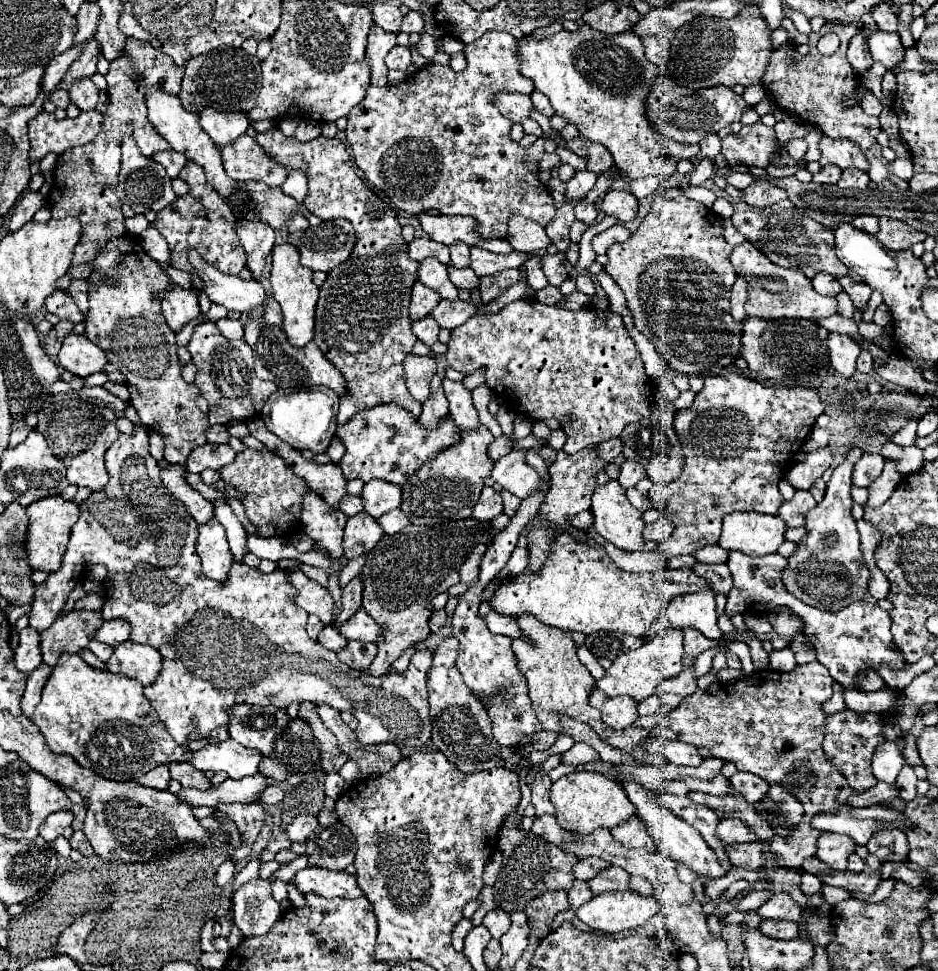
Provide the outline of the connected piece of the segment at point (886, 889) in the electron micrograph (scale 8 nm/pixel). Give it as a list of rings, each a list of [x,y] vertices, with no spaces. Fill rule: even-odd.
[[[889,878],[887,880],[884,880],[880,883],[880,885],[877,887],[875,892],[872,894],[861,894],[861,893],[853,893],[851,892],[851,895],[853,897],[867,902],[880,902],[887,897],[889,897],[891,891],[893,890],[895,881],[893,879]]]

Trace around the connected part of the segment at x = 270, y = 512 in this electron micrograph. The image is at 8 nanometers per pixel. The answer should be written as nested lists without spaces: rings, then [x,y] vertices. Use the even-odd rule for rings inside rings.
[[[245,449],[237,453],[233,463],[219,469],[219,475],[225,485],[237,489],[243,495],[241,503],[245,507],[245,515],[259,537],[285,537],[301,525],[303,495],[309,487],[305,485],[305,481],[293,477],[293,473],[285,469],[281,457],[273,457],[273,453],[269,453],[267,449]]]

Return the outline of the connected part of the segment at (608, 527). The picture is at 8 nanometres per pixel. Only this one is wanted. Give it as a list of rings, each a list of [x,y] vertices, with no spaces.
[[[609,481],[607,485],[603,487],[597,487],[595,493],[593,493],[593,515],[595,515],[595,529],[597,533],[613,543],[617,549],[623,549],[623,551],[643,551],[647,545],[649,547],[655,547],[653,541],[645,541],[641,531],[645,527],[643,523],[643,513],[639,509],[635,509],[629,501],[627,501],[627,495],[625,495],[625,489],[617,483],[617,481]]]

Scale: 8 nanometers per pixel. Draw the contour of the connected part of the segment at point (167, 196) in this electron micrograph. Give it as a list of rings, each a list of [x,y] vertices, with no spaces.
[[[131,137],[121,139],[121,175],[119,175],[117,195],[123,203],[131,205],[137,213],[161,211],[177,199],[177,195],[173,193],[173,187],[171,187],[171,177],[167,175],[167,171],[159,163],[143,157]]]

